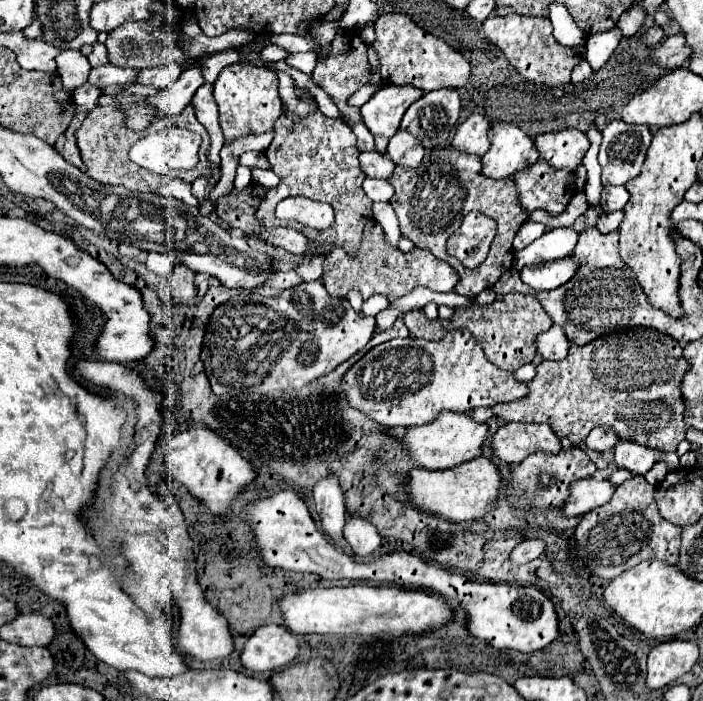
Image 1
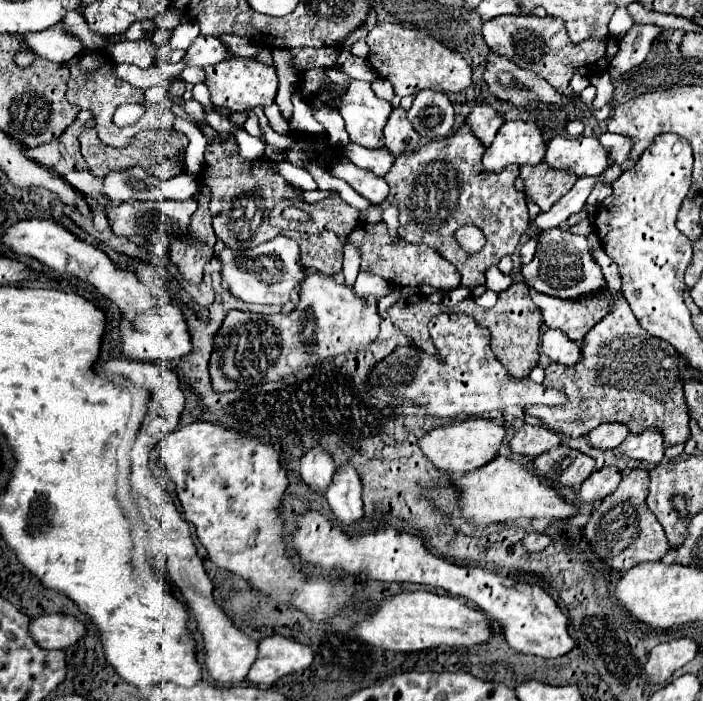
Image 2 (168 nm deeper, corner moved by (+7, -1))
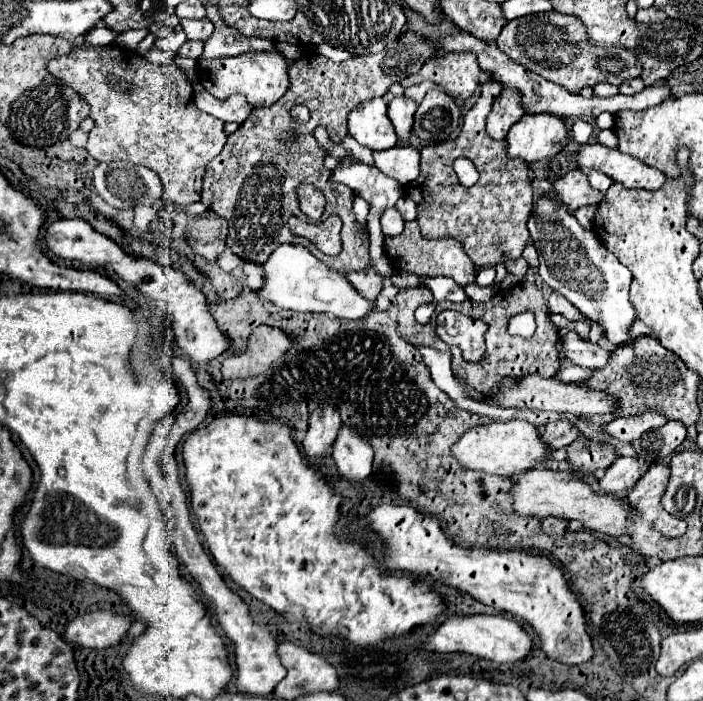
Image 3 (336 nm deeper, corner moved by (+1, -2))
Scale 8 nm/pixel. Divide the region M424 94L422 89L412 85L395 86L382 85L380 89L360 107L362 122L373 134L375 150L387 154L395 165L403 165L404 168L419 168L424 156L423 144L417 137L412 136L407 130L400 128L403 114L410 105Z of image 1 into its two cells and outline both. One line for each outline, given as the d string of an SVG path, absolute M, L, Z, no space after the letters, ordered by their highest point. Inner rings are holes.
M386 84L360 107L362 122L373 134L376 151L387 154L388 141L399 130L406 109L423 94L422 89L412 85Z
M403 128L388 141L387 155L395 165L403 165L404 168L419 168L424 156L423 144L417 137Z

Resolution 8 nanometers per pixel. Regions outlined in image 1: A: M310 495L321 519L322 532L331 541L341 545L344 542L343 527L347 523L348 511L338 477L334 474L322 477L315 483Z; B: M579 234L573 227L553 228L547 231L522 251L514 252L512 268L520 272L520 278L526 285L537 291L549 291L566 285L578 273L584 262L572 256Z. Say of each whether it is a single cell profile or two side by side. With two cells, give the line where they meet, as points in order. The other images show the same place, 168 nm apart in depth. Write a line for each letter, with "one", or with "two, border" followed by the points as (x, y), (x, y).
A: one
B: two, border (571, 255), (568, 254), (555, 260), (544, 260), (542, 262), (526, 264), (519, 271)

